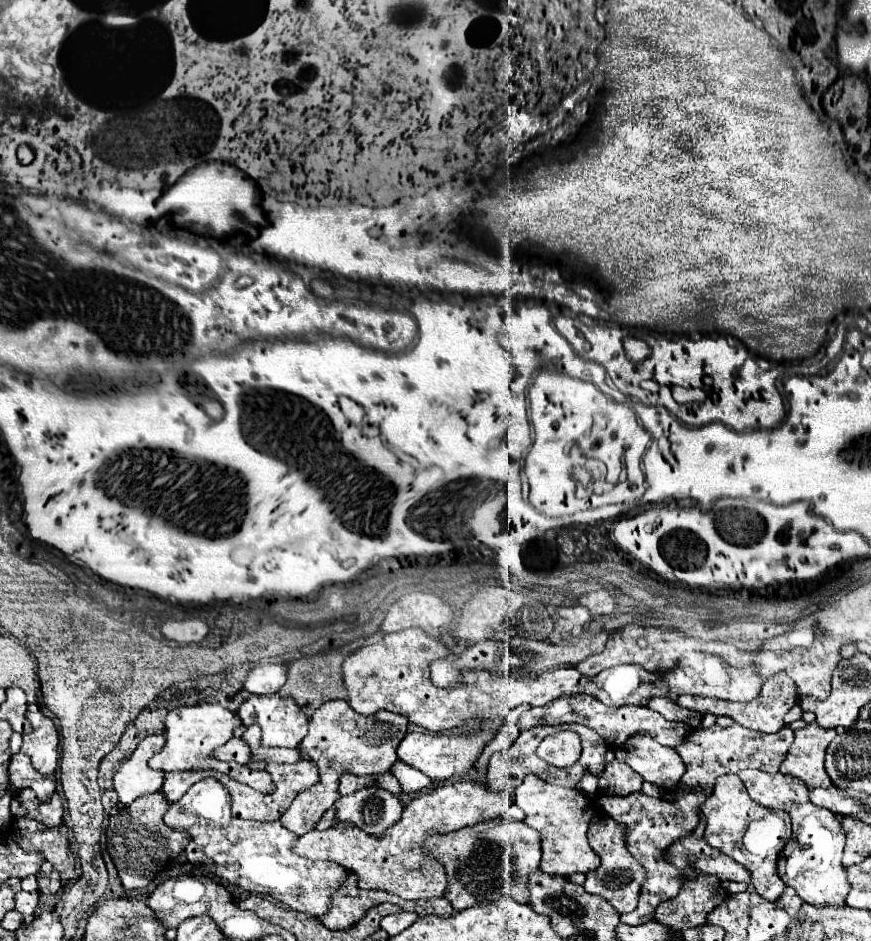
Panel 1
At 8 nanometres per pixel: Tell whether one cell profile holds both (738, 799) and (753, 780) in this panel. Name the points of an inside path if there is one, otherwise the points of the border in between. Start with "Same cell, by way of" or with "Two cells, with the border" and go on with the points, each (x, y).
Two cells, with the border (737, 774), (742, 779), (749, 797), (755, 803), (769, 809), (786, 811), (790, 815), (792, 837), (787, 841), (785, 847)

